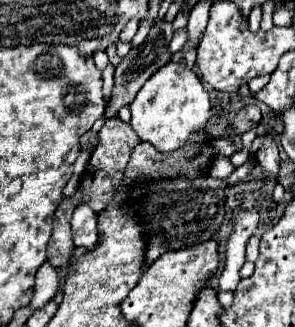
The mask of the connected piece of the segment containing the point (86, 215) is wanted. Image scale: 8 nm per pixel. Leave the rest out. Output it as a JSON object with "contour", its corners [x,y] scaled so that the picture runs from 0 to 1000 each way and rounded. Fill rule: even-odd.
{"contour":[[[264,627],[244,664],[244,719],[258,755],[319,755],[332,737],[332,700],[325,700],[332,651],[312,645],[298,627]]]}

